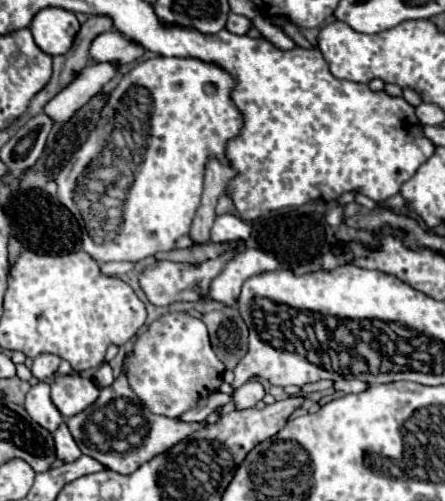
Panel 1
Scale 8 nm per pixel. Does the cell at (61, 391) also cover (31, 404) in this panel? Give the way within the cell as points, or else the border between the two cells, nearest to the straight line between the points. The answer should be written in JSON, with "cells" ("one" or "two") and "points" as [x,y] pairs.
{"cells":"two","points":[[50,382],[52,402],[56,405],[56,408],[60,410],[61,415],[65,416],[65,419]]}

